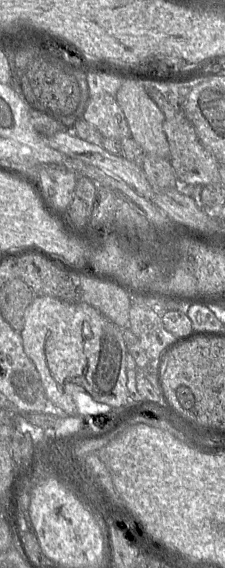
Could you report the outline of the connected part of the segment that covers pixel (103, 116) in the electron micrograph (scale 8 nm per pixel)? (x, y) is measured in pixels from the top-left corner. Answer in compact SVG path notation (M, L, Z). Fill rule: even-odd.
M115 96L90 97L82 118L93 125L104 138L122 140L131 137L127 121Z

